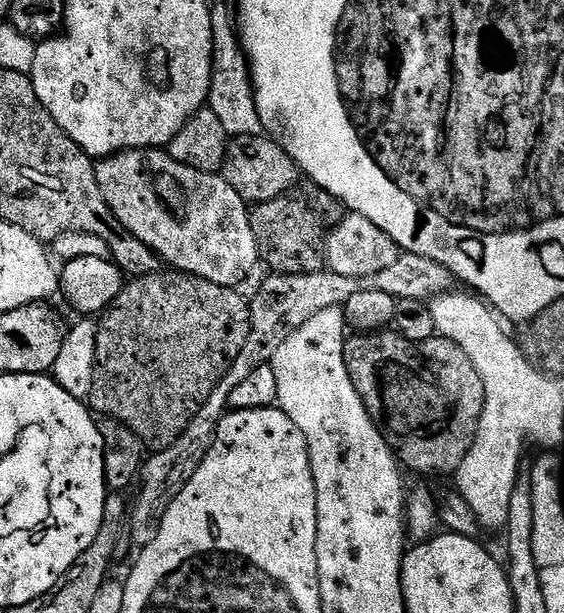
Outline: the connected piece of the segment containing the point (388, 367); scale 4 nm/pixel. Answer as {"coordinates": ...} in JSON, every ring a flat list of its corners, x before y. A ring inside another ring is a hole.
{"coordinates":[[383,330,369,334,351,335,344,346,344,362,352,386,356,386,356,394,360,394,368,414,374,419,378,429,382,431,382,436,388,442,390,449,395,452,399,465,403,469,411,468,412,471,419,472,422,476,428,475,429,472,435,472,438,476,453,477,460,466,460,462,464,462,468,450,472,450,472,442,476,438,476,430,480,426,480,418,486,401,484,382,480,382,480,374,476,374,476,366,472,366,472,358,468,358,468,354,464,354,464,350,460,350,460,346,456,346,456,342,451,340,435,338,423,344,413,344,405,340,397,330]]}

